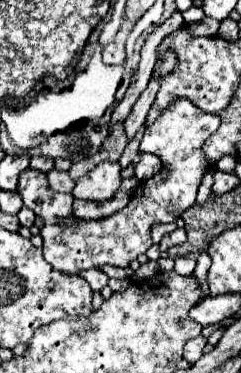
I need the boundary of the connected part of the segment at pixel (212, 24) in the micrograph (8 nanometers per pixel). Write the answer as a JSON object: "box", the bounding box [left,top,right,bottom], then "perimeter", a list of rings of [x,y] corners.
{"box":[188,17,220,37],"perimeter":[[[204,17],[200,23],[194,23],[188,29],[190,29],[192,35],[208,35],[208,37],[214,37],[214,35],[218,35],[218,27],[220,27],[220,23],[216,19]]]}

